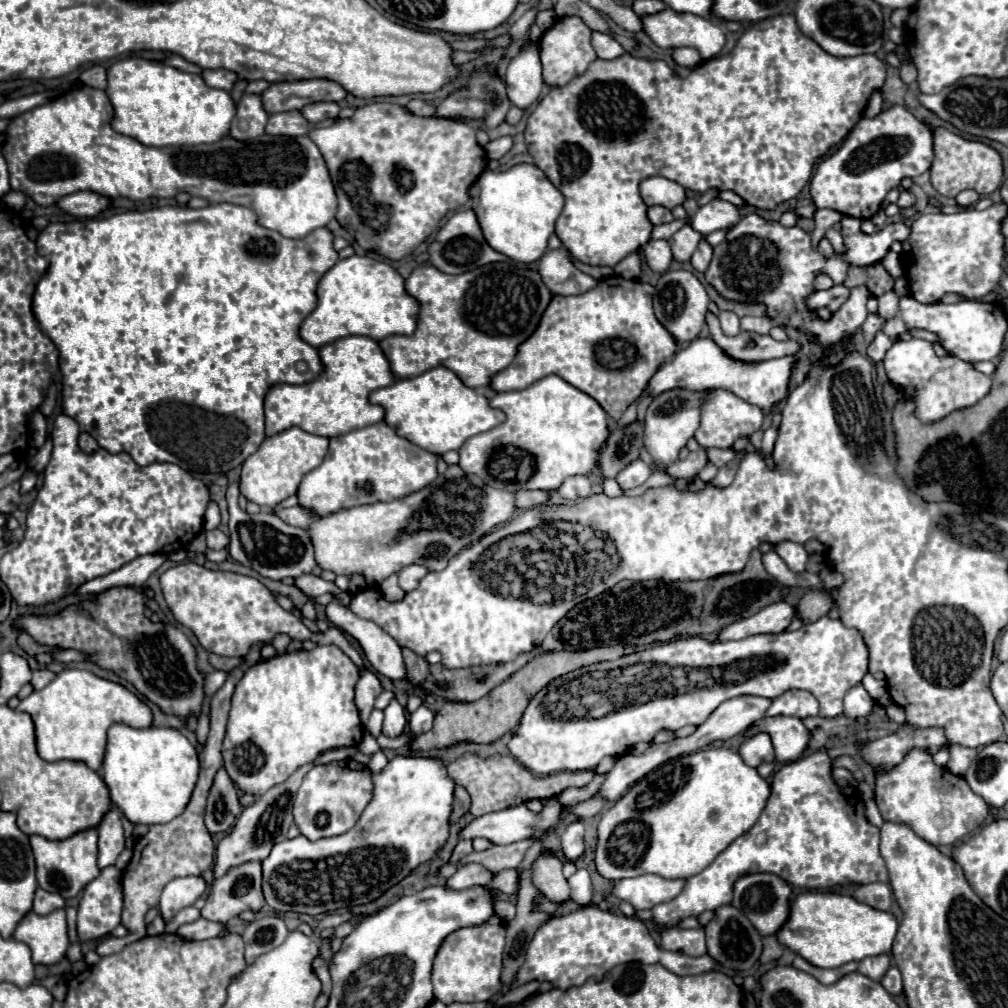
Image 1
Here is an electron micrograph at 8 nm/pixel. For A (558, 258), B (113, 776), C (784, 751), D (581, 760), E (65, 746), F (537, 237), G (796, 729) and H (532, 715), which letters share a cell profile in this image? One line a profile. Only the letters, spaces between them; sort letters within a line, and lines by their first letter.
A
B
C G
D H
E
F

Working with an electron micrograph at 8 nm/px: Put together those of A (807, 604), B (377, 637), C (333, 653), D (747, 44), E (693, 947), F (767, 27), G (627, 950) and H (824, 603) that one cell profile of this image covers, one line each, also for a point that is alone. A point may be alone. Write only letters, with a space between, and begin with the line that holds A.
A H
B
C
D F
E
G

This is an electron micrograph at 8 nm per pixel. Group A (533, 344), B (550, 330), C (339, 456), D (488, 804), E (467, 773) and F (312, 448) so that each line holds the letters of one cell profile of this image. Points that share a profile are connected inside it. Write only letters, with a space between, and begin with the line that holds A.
A B
C
D E
F

